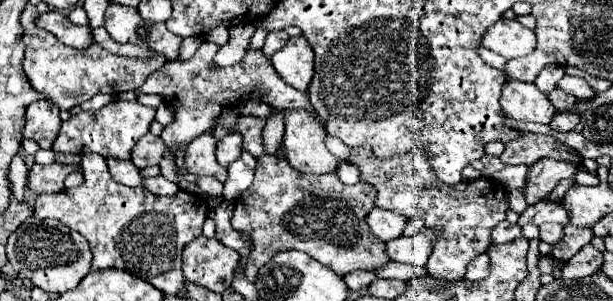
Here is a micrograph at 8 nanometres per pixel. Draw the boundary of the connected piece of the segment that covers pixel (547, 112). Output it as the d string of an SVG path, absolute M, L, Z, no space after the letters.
M511 79L503 87L501 109L511 119L545 123L545 125L549 125L557 113L547 95L541 93L535 87L535 83L521 83Z

